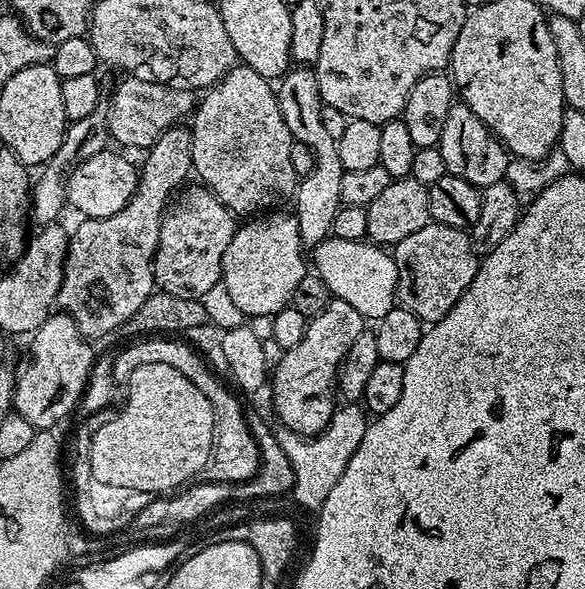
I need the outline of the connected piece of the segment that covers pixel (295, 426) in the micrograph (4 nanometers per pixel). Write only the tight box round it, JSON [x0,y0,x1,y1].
[270,298,366,436]

